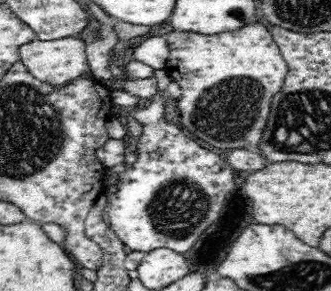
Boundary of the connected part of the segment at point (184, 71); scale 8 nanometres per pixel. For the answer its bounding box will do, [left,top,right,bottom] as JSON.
[165,24,289,152]

